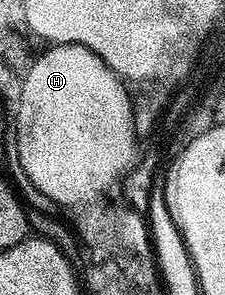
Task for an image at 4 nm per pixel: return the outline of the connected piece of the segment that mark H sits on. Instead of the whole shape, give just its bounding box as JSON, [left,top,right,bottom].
[16,44,136,203]

